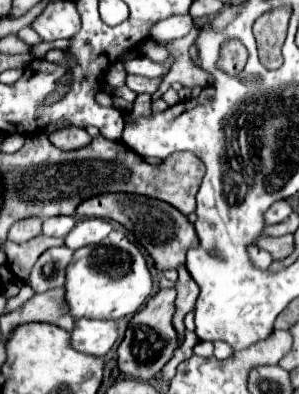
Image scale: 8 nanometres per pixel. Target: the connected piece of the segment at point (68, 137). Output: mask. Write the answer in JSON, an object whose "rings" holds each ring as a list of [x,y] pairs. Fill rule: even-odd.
{"rings":[[[70,126],[64,130],[52,132],[52,134],[48,134],[48,138],[60,150],[76,150],[76,148],[86,146],[92,140],[92,136],[84,128],[78,128],[78,126]]]}

